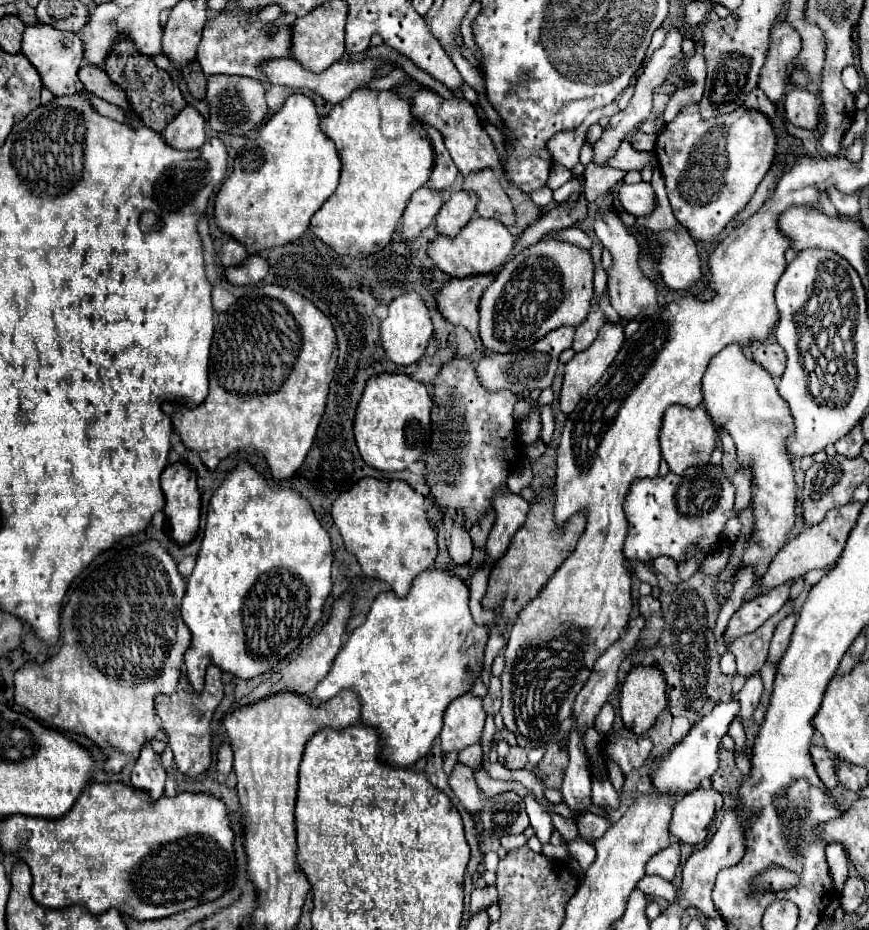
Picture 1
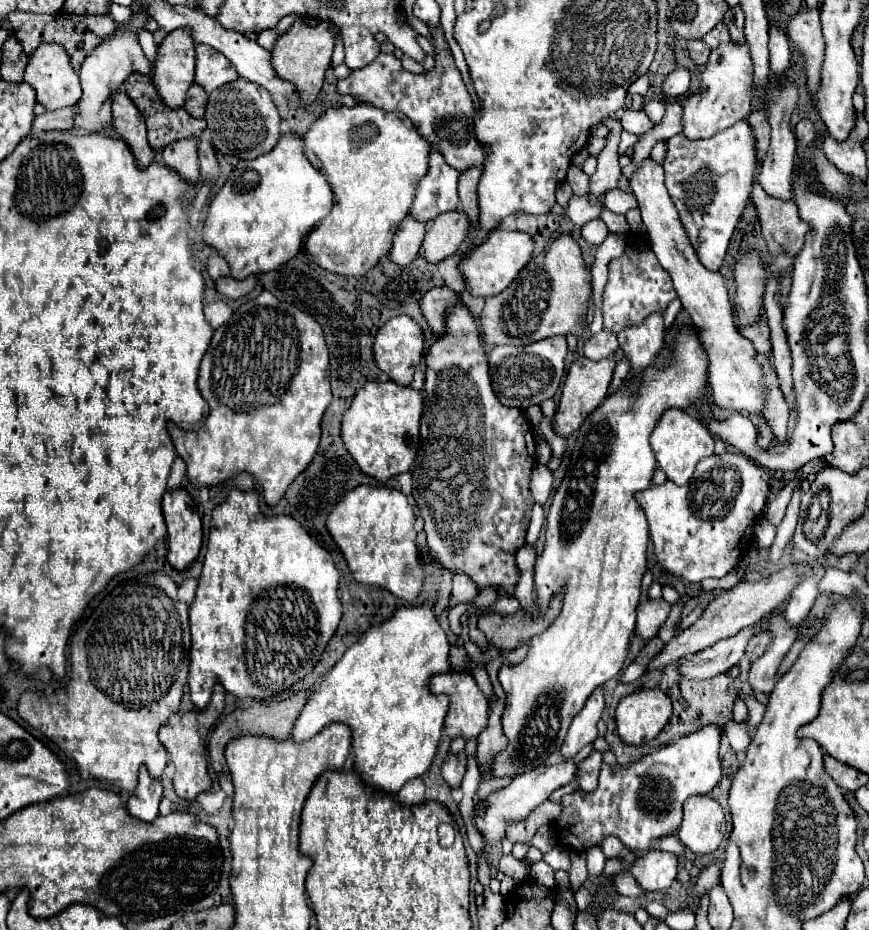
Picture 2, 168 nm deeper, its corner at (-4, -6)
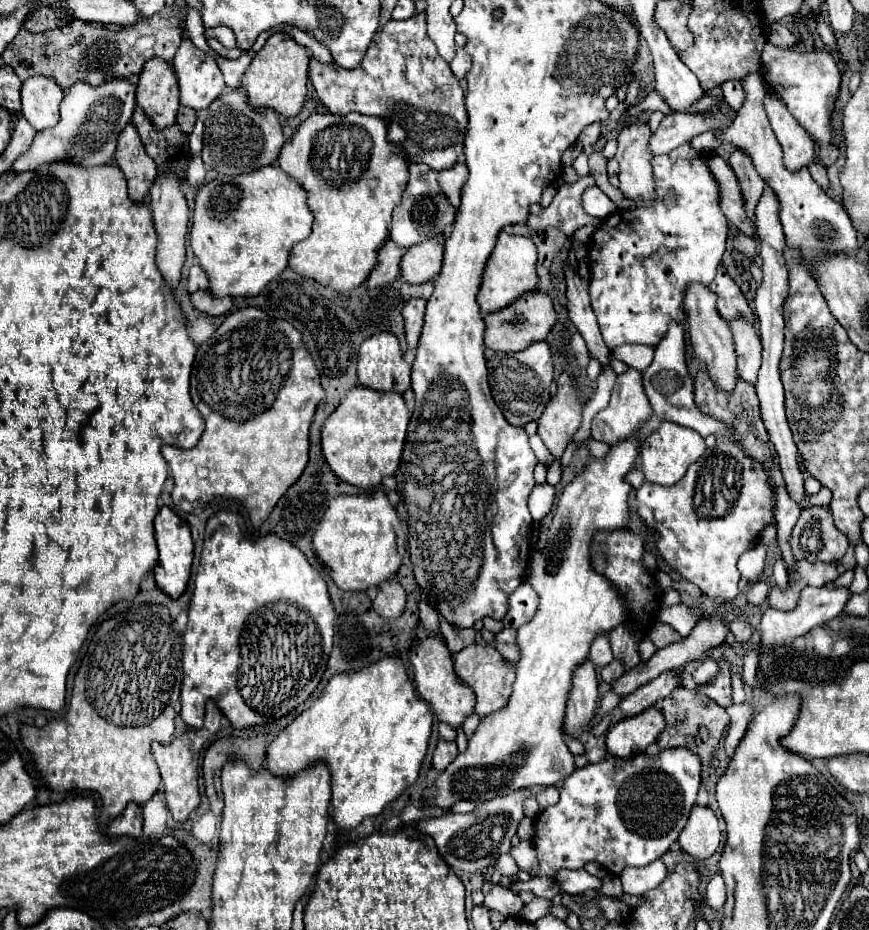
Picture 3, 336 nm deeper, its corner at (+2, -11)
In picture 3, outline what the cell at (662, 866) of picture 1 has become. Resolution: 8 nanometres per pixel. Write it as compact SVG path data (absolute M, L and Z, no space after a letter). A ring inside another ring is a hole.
M655 860L655 862L647 864L645 868L627 866L619 878L623 884L623 892L643 896L645 892L657 888L665 880L665 876L667 876L667 870L665 870L663 862Z

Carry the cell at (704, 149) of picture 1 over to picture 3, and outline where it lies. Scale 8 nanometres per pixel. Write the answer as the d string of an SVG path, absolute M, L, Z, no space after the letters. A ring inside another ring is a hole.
M683 144L669 154L655 156L651 160L655 174L655 202L653 206L641 206L631 210L615 210L593 232L589 240L589 294L591 308L597 316L601 336L613 350L621 344L647 344L657 346L667 334L671 322L685 320L683 298L685 290L693 282L709 284L717 274L717 266L725 252L727 218L719 208L719 186L709 172L705 152L693 150Z

